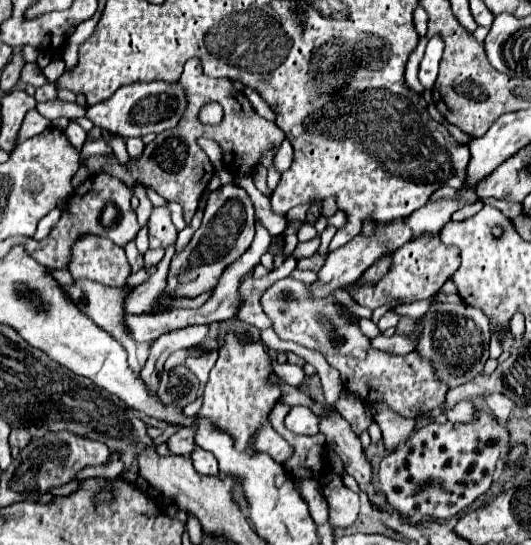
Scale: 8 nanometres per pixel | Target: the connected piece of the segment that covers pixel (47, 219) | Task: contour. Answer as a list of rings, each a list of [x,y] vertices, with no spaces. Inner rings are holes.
[[[54,208],[50,214],[46,214],[46,216],[38,222],[38,230],[36,230],[36,234],[34,234],[32,238],[36,238],[36,240],[46,238],[46,236],[50,234],[50,230],[54,228],[54,224],[56,224],[58,216],[62,216],[62,210],[60,210],[60,208]]]

